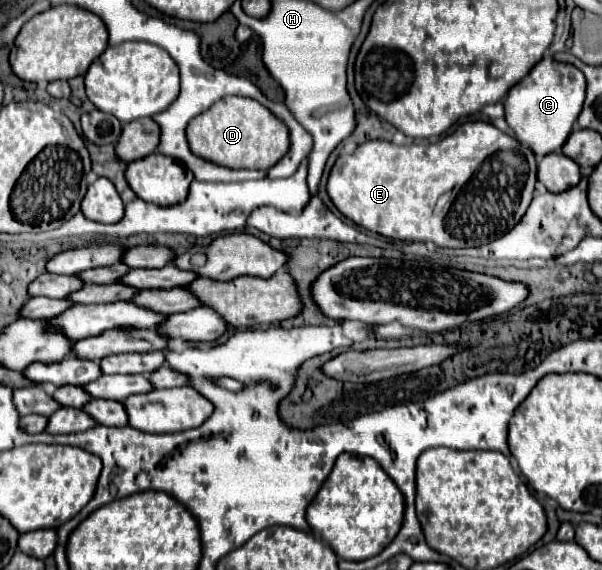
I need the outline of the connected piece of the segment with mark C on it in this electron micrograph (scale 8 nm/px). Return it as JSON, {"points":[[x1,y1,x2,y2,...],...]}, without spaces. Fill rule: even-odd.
{"points":[[546,53,542,61,532,67,528,77,524,77,524,81,518,81,508,91,508,97,504,99,506,123,516,133,516,139,528,145,540,159,566,143,572,125,584,105,584,93,586,79,582,71,578,71,574,65,558,63,550,53]]}

